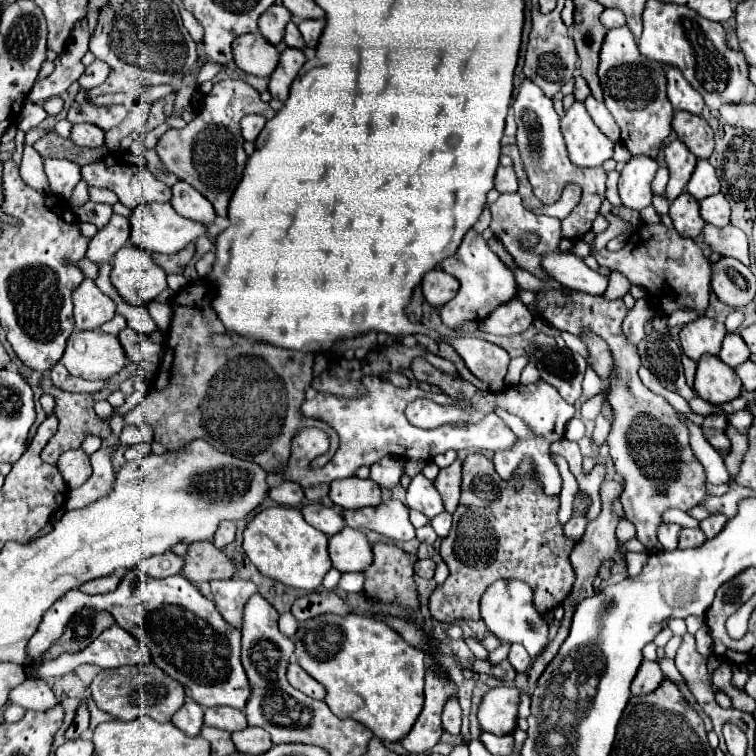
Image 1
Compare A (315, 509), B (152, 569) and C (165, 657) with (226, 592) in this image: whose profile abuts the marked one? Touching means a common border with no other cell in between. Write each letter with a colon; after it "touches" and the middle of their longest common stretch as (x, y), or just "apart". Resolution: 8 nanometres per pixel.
A: apart
B: apart
C: touches (223, 616)

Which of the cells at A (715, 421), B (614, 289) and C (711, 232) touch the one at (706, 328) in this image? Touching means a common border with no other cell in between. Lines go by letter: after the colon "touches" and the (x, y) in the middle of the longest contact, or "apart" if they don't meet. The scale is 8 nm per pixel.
A: apart
B: apart
C: apart

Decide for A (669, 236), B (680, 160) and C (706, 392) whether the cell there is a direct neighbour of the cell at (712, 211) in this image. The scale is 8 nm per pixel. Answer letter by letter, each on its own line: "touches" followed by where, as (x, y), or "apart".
A: apart
B: apart
C: apart

